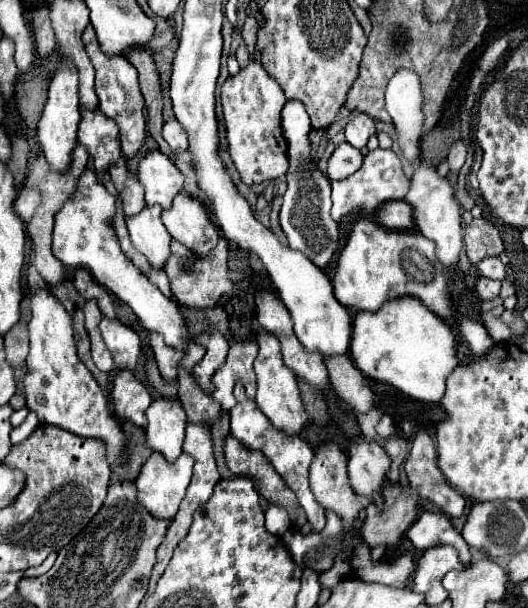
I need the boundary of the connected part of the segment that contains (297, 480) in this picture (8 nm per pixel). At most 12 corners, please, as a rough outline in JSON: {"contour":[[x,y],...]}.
{"contour":[[235,383],[231,435],[259,449],[295,491],[313,529],[325,513],[309,489],[311,447],[275,429]]}

